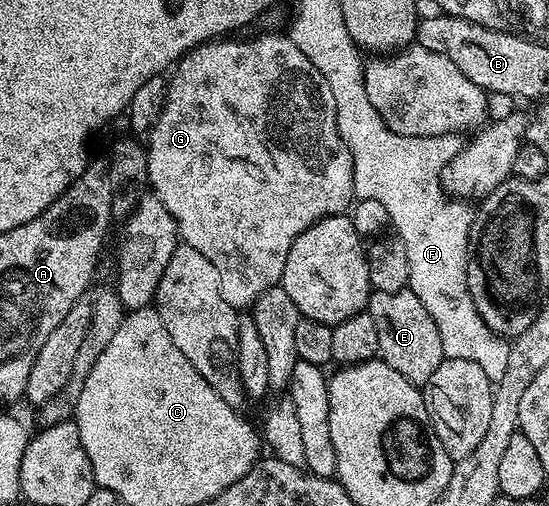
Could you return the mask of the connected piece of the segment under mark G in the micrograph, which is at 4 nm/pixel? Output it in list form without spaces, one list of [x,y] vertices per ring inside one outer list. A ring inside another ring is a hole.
[[[287,34],[260,35],[257,39],[236,38],[240,37],[209,41],[196,50],[188,52],[179,63],[175,64],[171,72],[172,79],[170,75],[170,82],[166,87],[164,108],[146,139],[148,158],[146,183],[151,194],[156,195],[158,201],[171,213],[179,238],[187,246],[198,249],[198,253],[202,253],[202,257],[206,257],[206,261],[214,265],[226,305],[237,309],[248,309],[256,302],[259,295],[266,293],[266,289],[280,283],[286,265],[286,253],[290,253],[290,245],[301,233],[310,229],[310,225],[314,225],[319,219],[324,219],[328,215],[343,215],[353,206],[354,173],[352,154],[348,152],[348,147],[338,133],[334,97],[330,97],[330,85],[326,85],[322,73],[318,73],[310,57],[306,57],[306,53],[302,53],[302,49],[298,49],[298,45],[294,45],[294,41]]]

